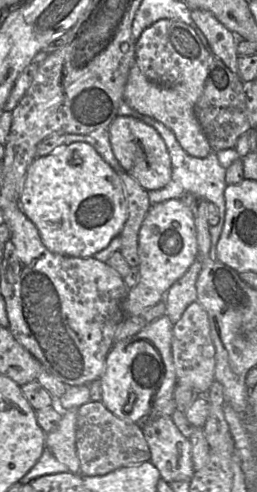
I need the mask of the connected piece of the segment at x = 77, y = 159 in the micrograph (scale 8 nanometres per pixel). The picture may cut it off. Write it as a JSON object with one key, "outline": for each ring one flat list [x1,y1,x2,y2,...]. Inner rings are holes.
{"outline":[[73,142,55,148,50,154,36,157,29,165,22,190,19,195,19,204,26,217,36,226,43,245,52,253,71,257,92,257,107,247,110,241,119,236,127,220,127,201,124,195,123,183,119,175,106,163,99,153,88,143]]}

